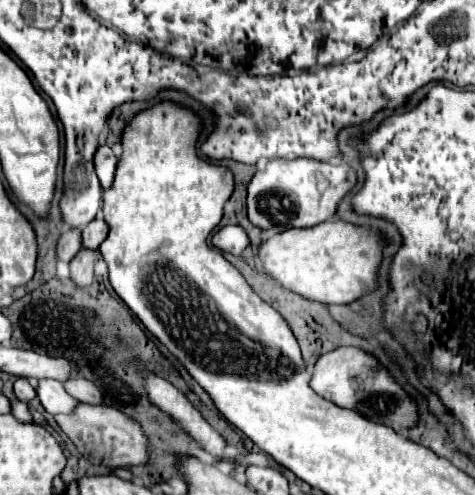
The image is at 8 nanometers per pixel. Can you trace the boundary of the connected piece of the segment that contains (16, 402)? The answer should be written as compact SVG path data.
M14 397L10 403L12 403L12 415L14 415L18 421L22 421L22 423L32 423L30 409L28 409L28 405L26 405L24 401L20 401L20 399Z

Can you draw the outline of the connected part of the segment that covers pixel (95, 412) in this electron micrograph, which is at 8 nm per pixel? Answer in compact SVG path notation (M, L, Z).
M80 403L70 415L56 415L60 429L74 441L80 455L84 455L90 463L102 463L110 467L132 467L132 465L148 465L148 437L140 429L138 421L132 417L124 417L120 409L112 409L112 405L84 405Z

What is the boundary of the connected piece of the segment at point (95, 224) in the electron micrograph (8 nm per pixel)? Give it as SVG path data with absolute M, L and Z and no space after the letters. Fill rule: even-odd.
M98 215L94 221L90 221L84 227L84 231L82 231L82 247L96 251L100 247L100 243L106 239L106 235L108 235L108 225Z

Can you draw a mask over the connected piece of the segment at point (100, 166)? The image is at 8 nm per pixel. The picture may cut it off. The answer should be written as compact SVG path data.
M100 143L98 149L96 149L94 167L96 167L96 175L98 175L104 189L108 189L112 185L112 181L114 181L116 161L118 161L118 157L114 155L114 151L106 143Z

